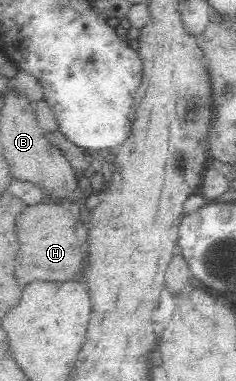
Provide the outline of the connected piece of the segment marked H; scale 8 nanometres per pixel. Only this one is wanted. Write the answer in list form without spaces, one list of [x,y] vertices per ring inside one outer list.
[[[51,202],[28,206],[16,220],[16,232],[20,238],[20,252],[16,258],[16,282],[20,286],[34,280],[52,280],[64,282],[72,280],[84,260],[84,252],[80,250],[80,242],[74,234],[74,218],[60,214],[60,204]]]

